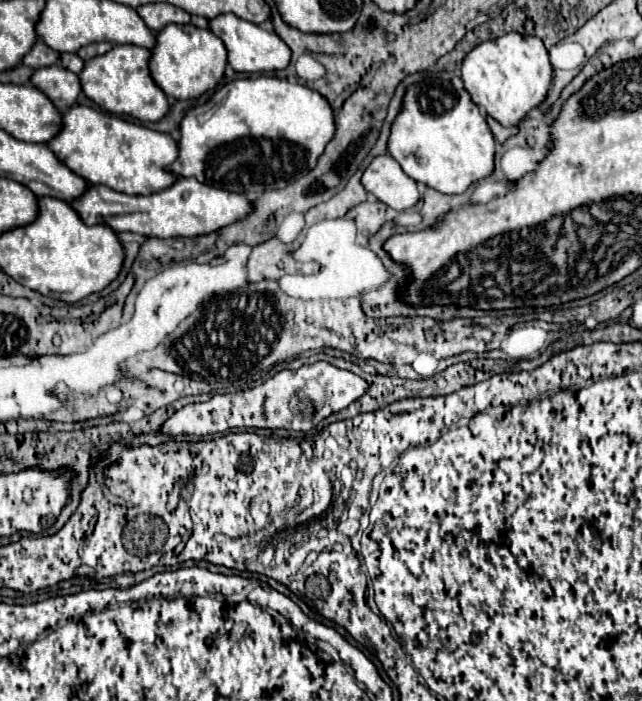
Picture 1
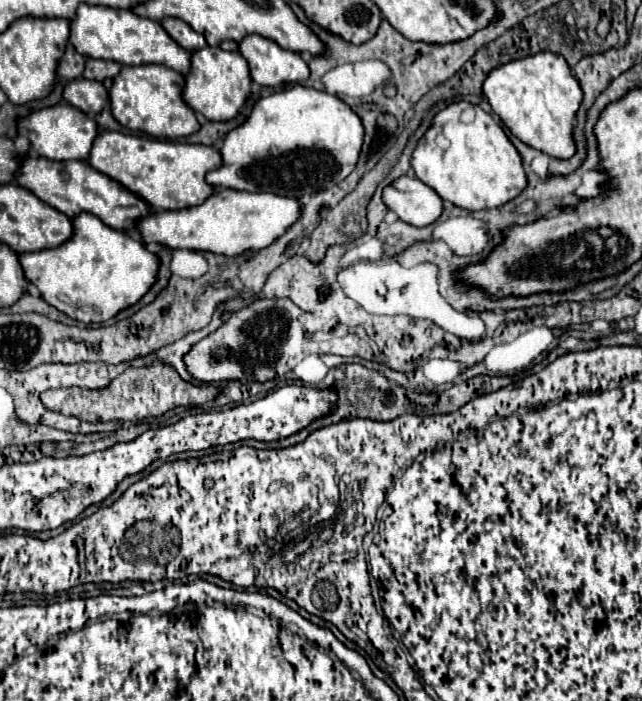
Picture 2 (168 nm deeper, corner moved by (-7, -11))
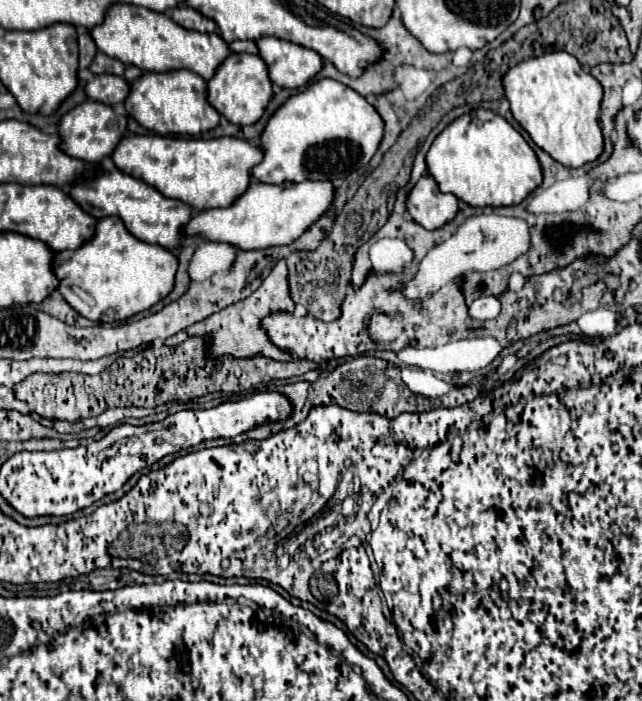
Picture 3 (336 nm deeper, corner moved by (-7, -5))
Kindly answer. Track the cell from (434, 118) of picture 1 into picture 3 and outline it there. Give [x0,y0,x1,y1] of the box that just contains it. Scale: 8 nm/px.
[427,108,543,208]

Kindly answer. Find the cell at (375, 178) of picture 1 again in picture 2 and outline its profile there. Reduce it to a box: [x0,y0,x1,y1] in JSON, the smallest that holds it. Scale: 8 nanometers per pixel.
[383,174,443,226]

